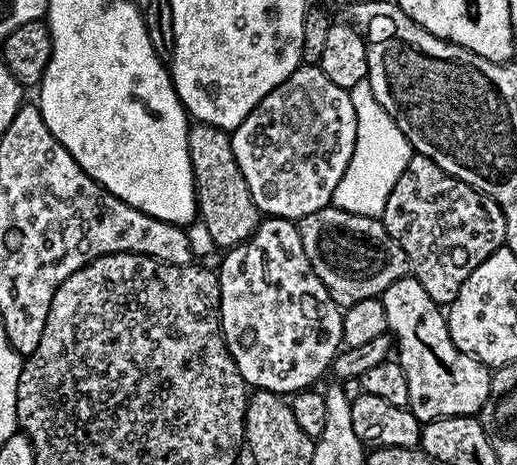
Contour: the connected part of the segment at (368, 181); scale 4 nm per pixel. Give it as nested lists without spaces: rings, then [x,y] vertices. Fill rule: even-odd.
[[[368,81],[355,84],[349,95],[351,104],[355,104],[357,121],[355,152],[351,156],[351,164],[347,164],[347,172],[343,172],[343,180],[339,180],[335,188],[332,205],[368,218],[381,216],[384,215],[385,205],[391,196],[391,188],[395,188],[399,176],[403,176],[403,172],[409,167],[409,160],[415,151],[409,144],[409,138],[403,136],[399,124],[395,124],[383,104],[375,100],[375,92],[371,92]]]

